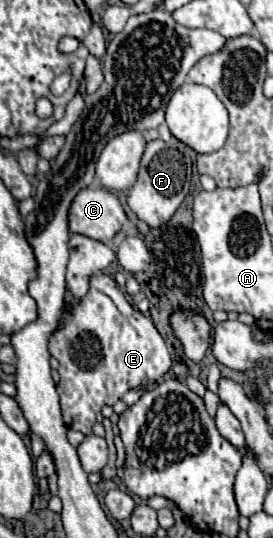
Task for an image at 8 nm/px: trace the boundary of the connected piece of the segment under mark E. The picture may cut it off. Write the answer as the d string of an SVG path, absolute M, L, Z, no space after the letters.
M104 273L91 277L89 293L85 299L73 307L73 315L67 319L67 325L53 333L49 341L49 353L59 361L61 381L57 383L57 393L61 399L63 419L67 421L69 429L81 431L83 435L91 435L91 427L103 405L113 405L131 389L147 387L147 381L161 383L173 365L167 345L157 333L153 321L139 313L116 282Z

